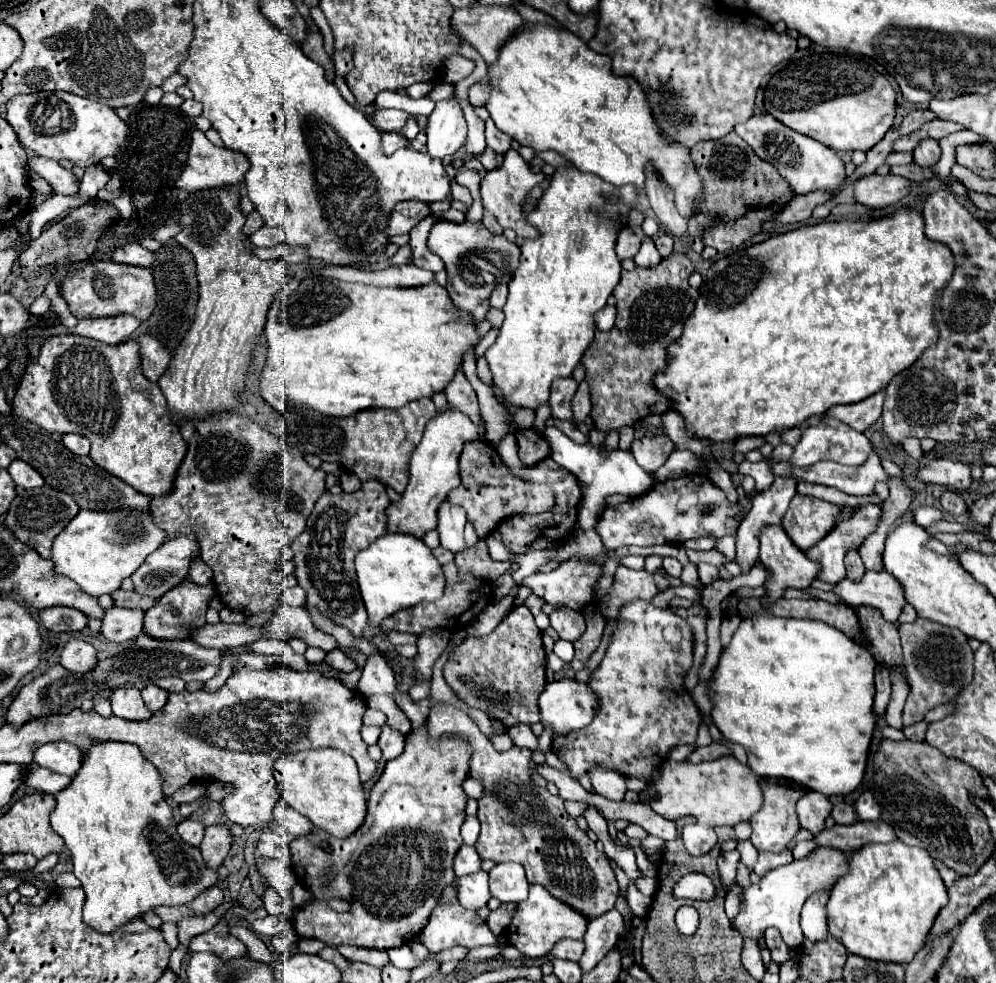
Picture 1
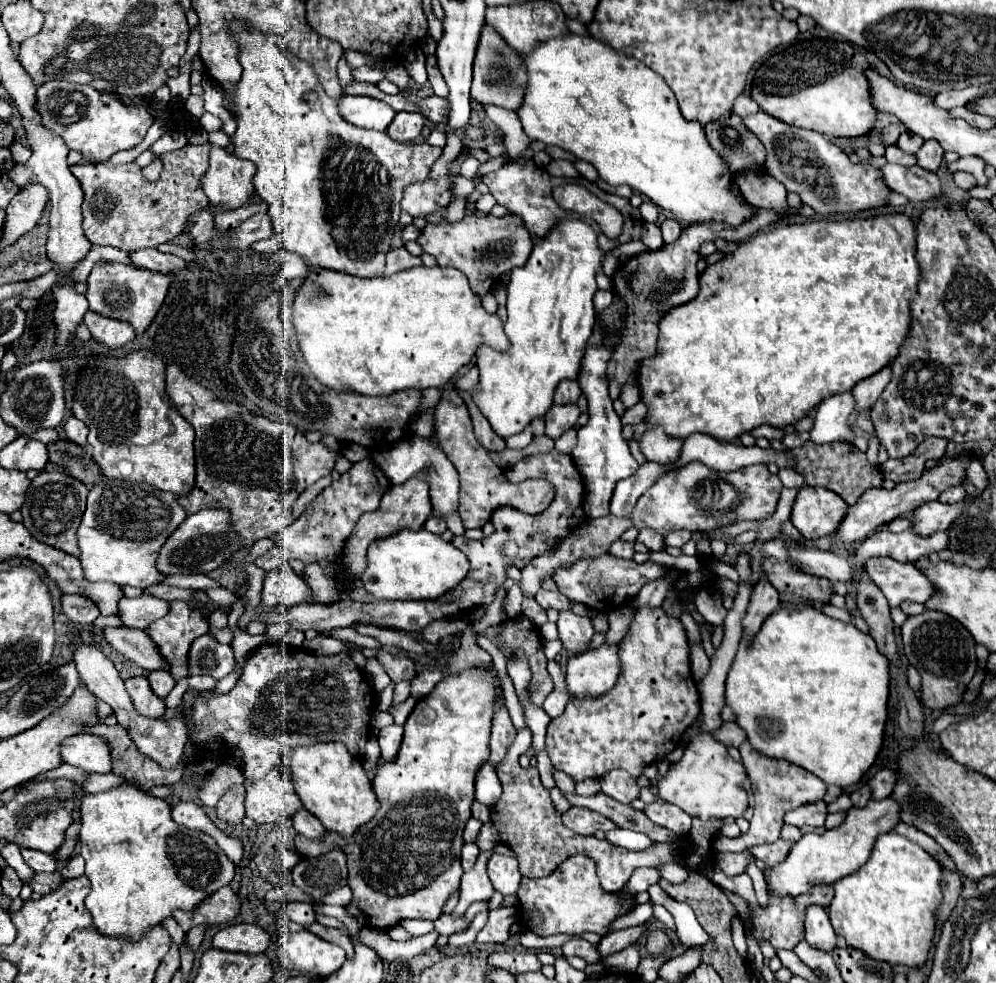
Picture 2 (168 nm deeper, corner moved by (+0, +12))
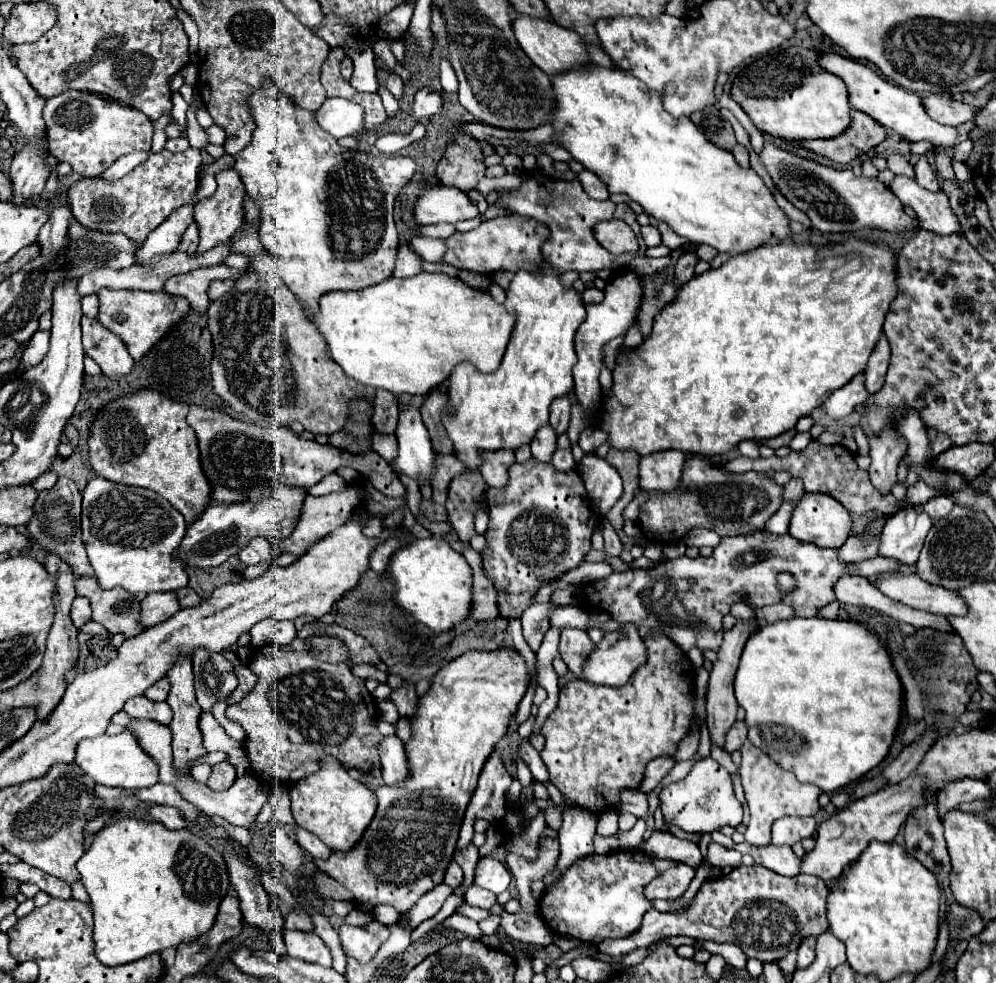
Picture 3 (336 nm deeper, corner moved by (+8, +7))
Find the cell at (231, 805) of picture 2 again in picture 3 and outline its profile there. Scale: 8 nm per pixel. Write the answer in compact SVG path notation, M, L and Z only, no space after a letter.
M224 761L224 763L214 765L214 771L208 779L208 785L214 791L226 791L234 781L236 781L236 769L228 761Z

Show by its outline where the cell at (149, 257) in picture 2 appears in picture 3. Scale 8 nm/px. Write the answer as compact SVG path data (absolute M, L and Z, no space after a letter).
M218 265L218 267L208 267L208 269L196 269L184 275L174 275L166 281L166 293L186 297L190 305L196 311L206 311L208 309L208 285L214 279L238 279L242 275L248 275L248 269L232 269L228 265Z

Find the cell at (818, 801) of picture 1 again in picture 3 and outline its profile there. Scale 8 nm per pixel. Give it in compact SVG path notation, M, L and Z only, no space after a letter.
M784 817L772 825L774 845L794 845L802 837L812 837L816 831L814 817Z

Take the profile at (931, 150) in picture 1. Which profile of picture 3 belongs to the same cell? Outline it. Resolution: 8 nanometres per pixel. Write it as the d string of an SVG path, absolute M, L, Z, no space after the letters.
M920 157L920 161L914 165L914 173L916 173L916 183L928 191L940 191L938 181L936 181L936 173L928 161L928 157Z

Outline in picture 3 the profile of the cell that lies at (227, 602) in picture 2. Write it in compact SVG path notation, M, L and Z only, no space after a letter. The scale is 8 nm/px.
M94 477L82 493L82 541L102 589L122 587L130 593L154 593L186 587L188 575L182 561L172 561L172 551L180 545L184 531L186 521L182 513L150 489Z

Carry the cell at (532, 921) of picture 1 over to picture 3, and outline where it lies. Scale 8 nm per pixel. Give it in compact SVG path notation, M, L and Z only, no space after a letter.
M618 849L616 853L592 855L592 857L584 857L576 863L572 863L562 873L560 879L556 879L552 885L548 885L544 889L544 893L538 901L540 917L550 927L550 931L554 931L558 935L568 935L568 937L580 939L590 945L598 945L606 937L624 937L624 935L634 933L640 927L642 915L650 909L650 899L646 899L642 895L642 889L658 875L658 871L648 863L648 859L650 857L638 849L630 849L630 851Z

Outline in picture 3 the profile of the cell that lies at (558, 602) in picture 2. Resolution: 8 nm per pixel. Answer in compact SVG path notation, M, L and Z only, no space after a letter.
M564 605L564 607L554 607L550 611L550 625L552 627L578 627L586 629L588 627L588 613L576 605Z

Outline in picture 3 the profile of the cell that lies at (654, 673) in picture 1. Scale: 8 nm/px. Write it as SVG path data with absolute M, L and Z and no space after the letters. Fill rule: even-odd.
M660 629L646 635L644 639L648 659L630 681L622 687L609 687L602 685L588 685L582 679L572 679L560 689L560 703L556 711L550 713L542 727L542 735L546 739L546 745L540 753L542 761L548 767L550 781L562 791L566 799L572 799L580 809L602 813L612 811L618 801L618 793L622 789L636 789L640 787L640 781L644 777L644 767L648 761L662 757L662 755L674 755L678 741L688 733L690 717L692 717L692 681L694 681L694 669L690 659L670 637L666 637ZM598 799L604 801L604 805L598 805Z

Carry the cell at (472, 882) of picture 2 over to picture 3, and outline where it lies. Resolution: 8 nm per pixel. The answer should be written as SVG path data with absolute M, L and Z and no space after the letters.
M472 885L466 891L464 899L466 899L468 905L472 905L472 907L484 907L484 909L494 907L494 903L496 903L496 895L490 893L490 891L486 891L486 889L482 889L482 887L478 887L478 885Z

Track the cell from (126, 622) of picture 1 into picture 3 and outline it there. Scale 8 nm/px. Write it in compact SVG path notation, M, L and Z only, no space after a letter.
M150 593L140 601L140 625L158 625L178 611L180 605L174 593Z

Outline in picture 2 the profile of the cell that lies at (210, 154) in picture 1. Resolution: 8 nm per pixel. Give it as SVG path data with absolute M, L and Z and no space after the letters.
M210 148L210 168L202 178L204 192L210 204L218 210L236 210L248 204L254 194L252 176L256 166L248 160L238 160L224 148Z

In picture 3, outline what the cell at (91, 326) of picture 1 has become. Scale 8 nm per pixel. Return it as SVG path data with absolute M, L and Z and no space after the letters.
M82 317L82 345L104 375L126 375L134 365L134 359L126 353L126 345L96 319Z

